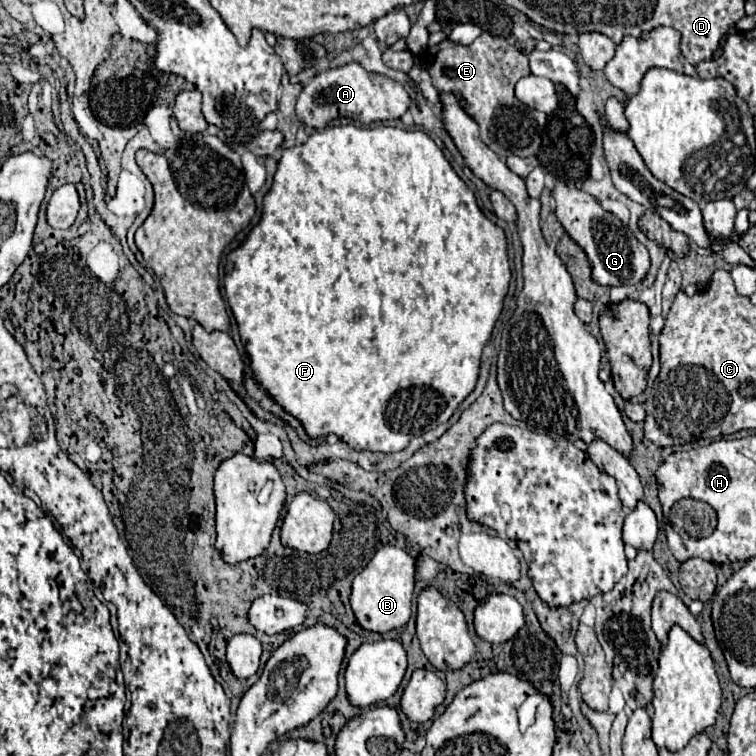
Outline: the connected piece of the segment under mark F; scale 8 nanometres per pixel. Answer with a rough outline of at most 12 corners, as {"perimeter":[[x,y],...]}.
{"perimeter":[[427,133],[281,149],[223,283],[311,439],[475,389],[511,269]]}

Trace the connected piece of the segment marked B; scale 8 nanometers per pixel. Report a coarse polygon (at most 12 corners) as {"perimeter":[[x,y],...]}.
{"perimeter":[[385,545],[353,579],[365,631],[409,621],[415,561]]}

